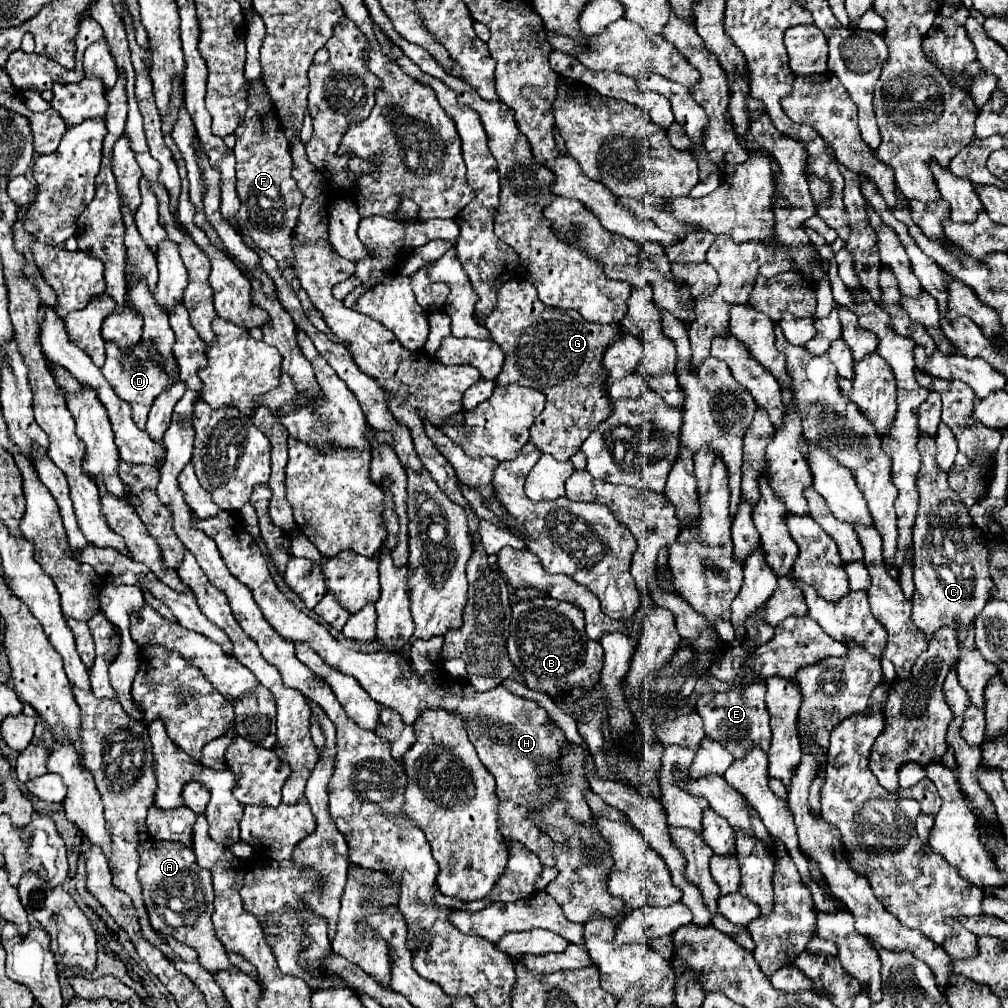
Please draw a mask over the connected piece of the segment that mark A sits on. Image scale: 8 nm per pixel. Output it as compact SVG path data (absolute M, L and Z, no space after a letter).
M146 839L146 843L138 845L138 863L140 863L138 881L144 891L144 905L152 927L192 947L198 953L200 965L210 973L228 969L230 961L226 949L222 947L222 943L218 943L210 921L212 915L210 871L198 867L194 851L182 847L182 843Z

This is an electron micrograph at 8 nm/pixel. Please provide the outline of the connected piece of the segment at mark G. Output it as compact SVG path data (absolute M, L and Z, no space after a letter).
M514 279L500 289L498 309L492 311L490 317L486 319L486 329L490 331L490 337L502 347L506 355L502 373L498 375L496 383L498 385L518 383L518 385L538 389L546 395L546 407L536 417L530 429L530 441L542 453L550 453L558 461L568 461L574 453L580 451L580 445L596 429L596 425L602 423L612 413L612 399L608 397L608 389L606 389L608 375L606 369L602 367L602 355L606 345L610 345L610 339L616 339L621 334L620 325L592 323L582 319L578 311L542 307L542 301L536 297L536 289L524 279Z

